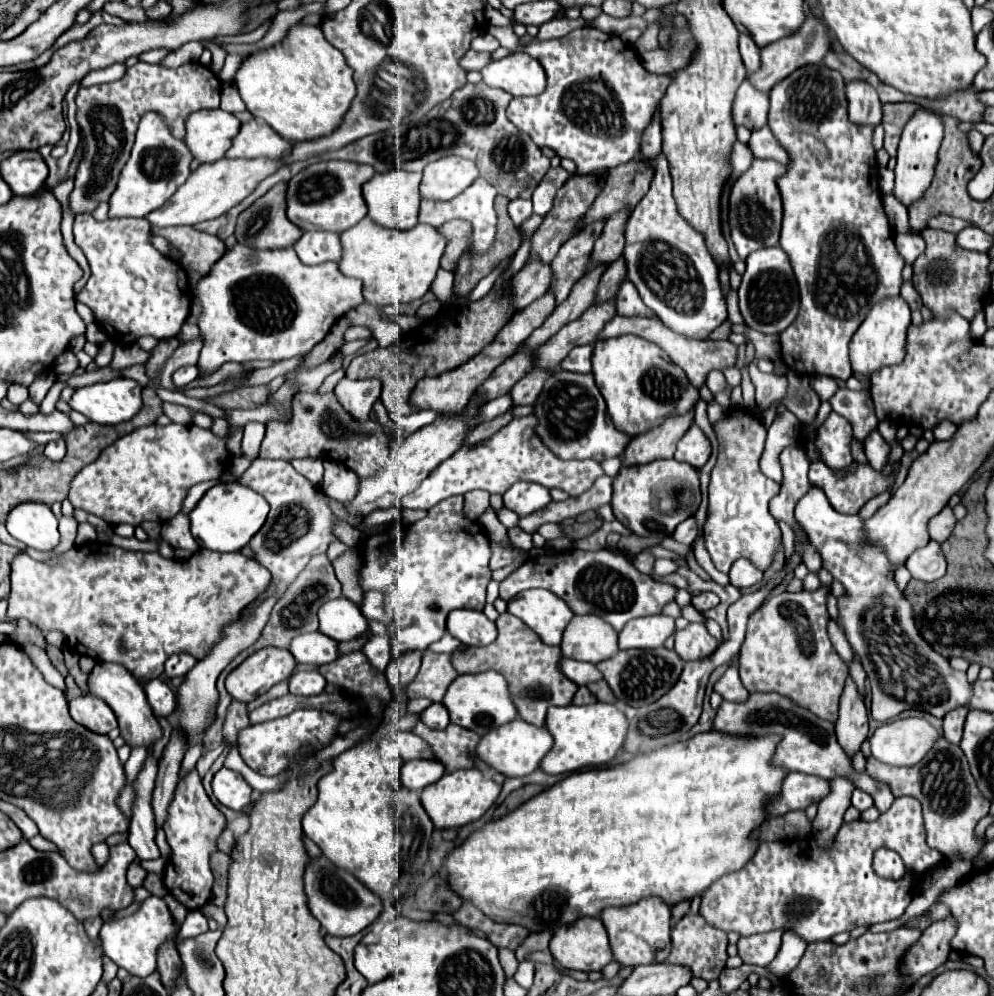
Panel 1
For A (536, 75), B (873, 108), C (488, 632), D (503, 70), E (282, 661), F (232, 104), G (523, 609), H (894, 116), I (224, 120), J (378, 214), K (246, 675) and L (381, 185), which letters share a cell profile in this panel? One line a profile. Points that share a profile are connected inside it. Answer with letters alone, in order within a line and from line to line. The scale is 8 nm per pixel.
A D
B
C
E K
F
G
H
I
J L

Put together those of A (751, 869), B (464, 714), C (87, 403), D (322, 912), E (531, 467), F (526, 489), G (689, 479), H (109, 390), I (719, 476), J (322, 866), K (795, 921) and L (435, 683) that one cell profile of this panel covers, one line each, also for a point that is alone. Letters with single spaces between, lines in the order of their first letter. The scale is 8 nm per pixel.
A K
B
C H
D J
E
F
G
I
L

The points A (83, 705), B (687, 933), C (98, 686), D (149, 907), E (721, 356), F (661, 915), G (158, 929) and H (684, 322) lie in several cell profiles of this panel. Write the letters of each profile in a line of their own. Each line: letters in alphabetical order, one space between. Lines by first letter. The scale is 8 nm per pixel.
A
B
C
D G
E
F
H

